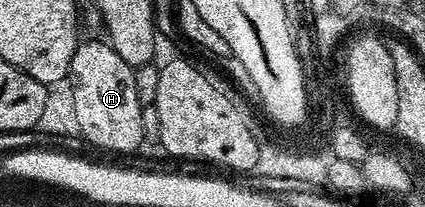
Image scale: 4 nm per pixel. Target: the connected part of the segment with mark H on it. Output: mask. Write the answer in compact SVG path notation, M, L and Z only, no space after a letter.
M83 41L73 54L68 77L72 88L72 114L82 139L121 155L143 147L142 104L136 95L134 69L109 43L102 42Z

